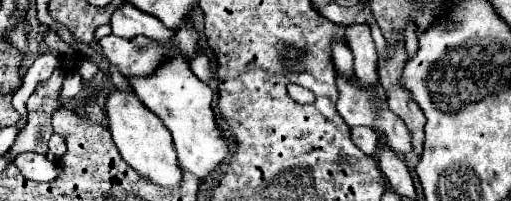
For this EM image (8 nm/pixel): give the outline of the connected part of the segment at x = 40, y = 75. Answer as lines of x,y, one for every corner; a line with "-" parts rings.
47,53
47,57
37,57
33,61
33,65
27,69
25,77
23,77
23,89
35,89
37,83
49,79
49,75
59,67
59,57
55,57
53,53

